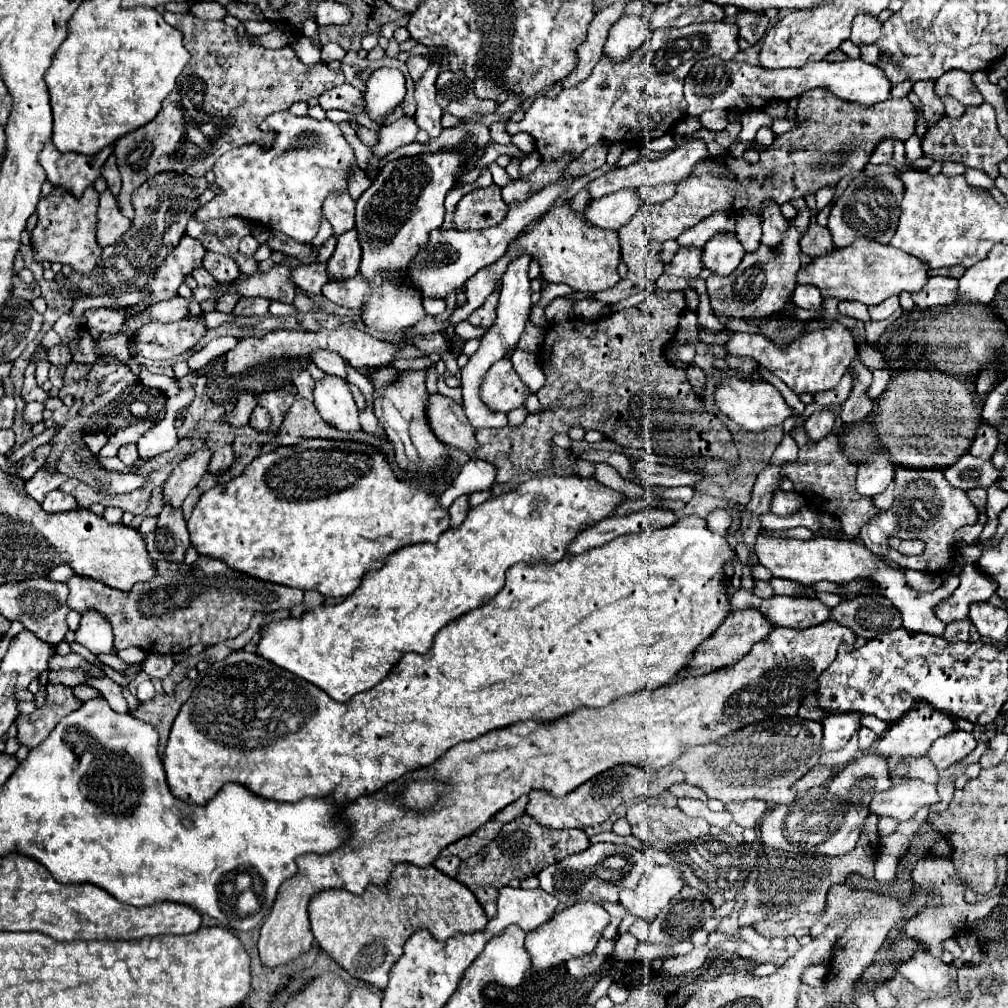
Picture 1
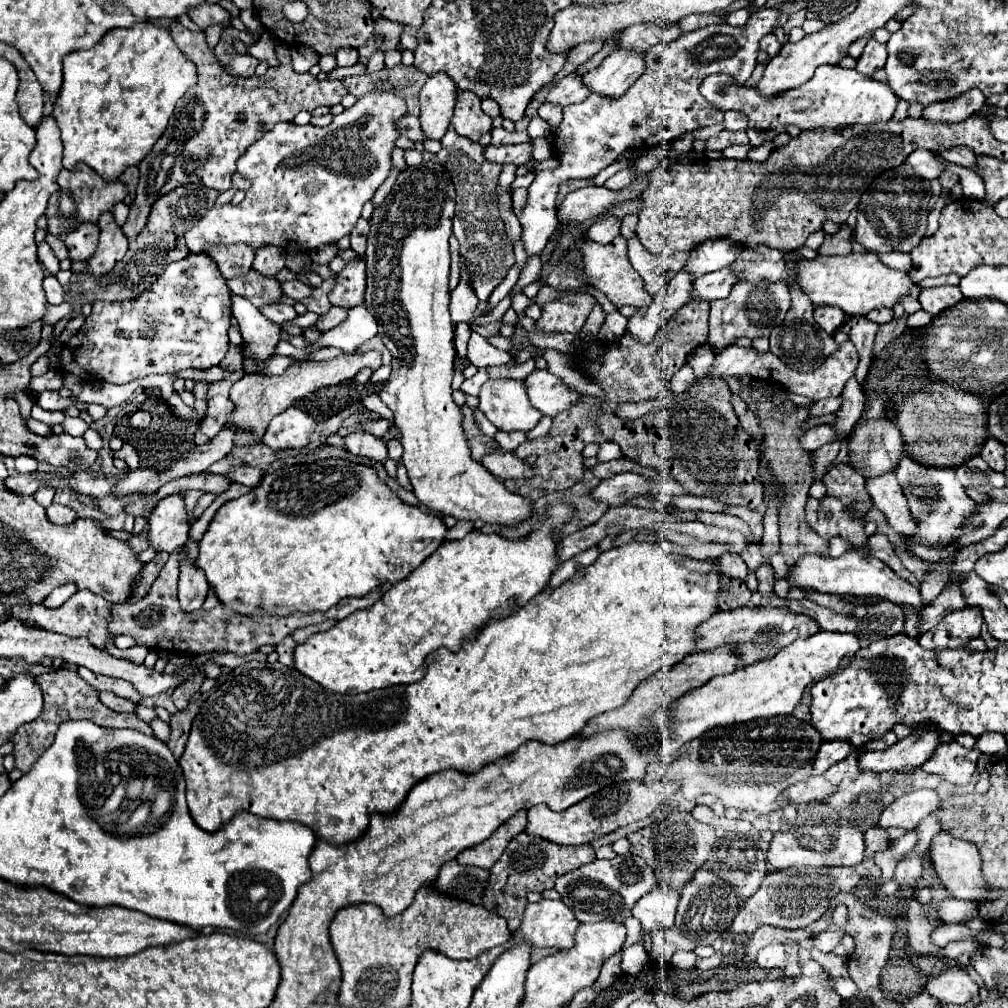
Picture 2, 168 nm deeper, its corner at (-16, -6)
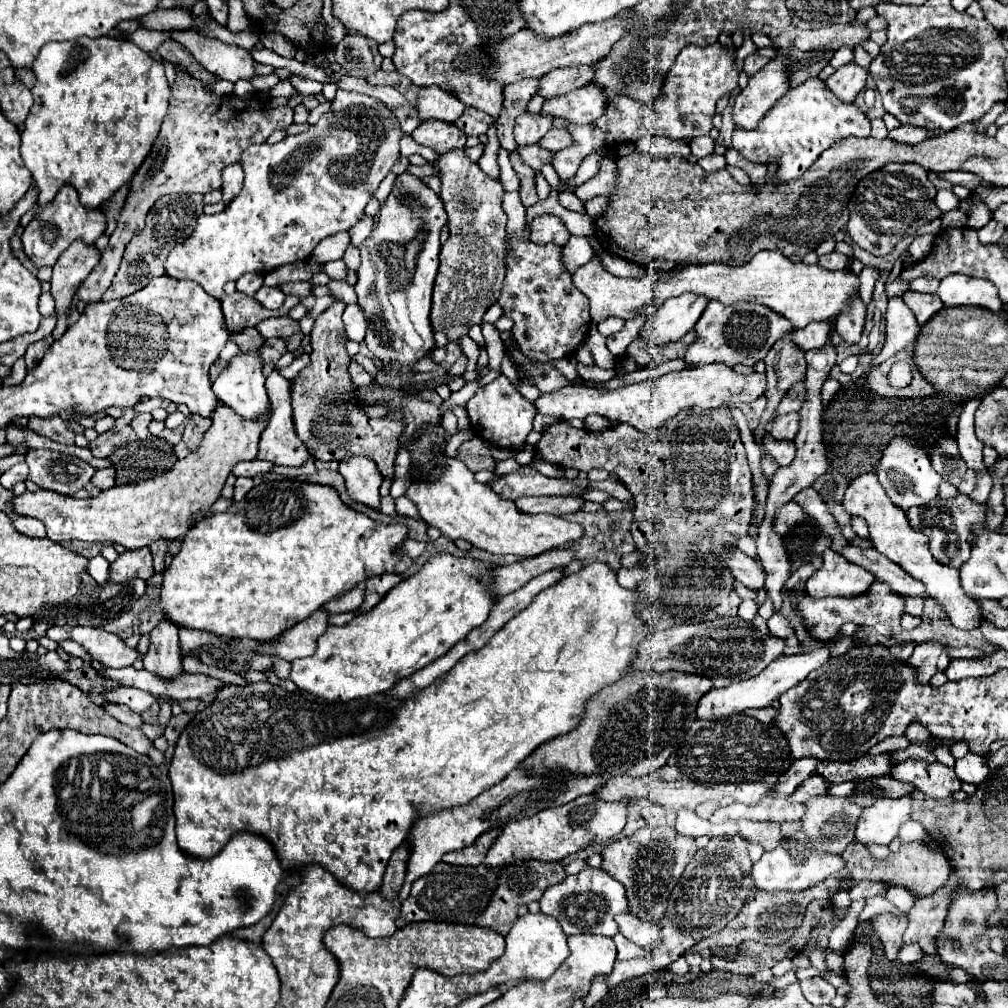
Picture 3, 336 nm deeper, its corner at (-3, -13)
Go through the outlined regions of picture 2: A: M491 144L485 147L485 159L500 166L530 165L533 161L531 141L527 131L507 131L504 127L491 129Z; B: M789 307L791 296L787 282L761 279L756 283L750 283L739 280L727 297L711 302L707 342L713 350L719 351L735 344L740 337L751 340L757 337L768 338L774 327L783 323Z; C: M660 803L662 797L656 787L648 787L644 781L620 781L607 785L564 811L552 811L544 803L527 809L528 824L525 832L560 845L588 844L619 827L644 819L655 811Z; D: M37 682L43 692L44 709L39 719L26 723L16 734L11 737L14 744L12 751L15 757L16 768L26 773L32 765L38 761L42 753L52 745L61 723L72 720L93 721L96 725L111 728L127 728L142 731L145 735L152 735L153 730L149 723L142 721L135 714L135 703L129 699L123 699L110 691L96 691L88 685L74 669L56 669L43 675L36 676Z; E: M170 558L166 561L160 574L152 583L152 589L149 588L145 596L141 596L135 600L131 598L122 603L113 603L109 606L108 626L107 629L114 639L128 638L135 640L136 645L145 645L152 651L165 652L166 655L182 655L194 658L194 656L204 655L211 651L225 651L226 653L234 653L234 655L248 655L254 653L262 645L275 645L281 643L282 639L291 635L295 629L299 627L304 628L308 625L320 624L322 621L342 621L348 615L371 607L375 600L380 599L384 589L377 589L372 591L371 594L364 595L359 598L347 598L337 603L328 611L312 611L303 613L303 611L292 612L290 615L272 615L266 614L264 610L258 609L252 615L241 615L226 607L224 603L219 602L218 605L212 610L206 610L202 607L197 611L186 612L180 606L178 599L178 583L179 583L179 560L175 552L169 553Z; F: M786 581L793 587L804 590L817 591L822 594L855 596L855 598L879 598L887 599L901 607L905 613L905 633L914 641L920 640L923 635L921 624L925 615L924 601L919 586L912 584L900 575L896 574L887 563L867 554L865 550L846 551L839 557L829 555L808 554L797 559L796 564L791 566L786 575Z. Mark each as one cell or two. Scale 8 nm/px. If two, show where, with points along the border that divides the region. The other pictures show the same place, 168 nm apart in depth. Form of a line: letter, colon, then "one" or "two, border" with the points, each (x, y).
A: two, border (529, 140), (499, 145), (491, 144)
B: one
C: one
D: two, border (99, 692), (99, 700), (112, 710), (134, 713)
E: one
F: one

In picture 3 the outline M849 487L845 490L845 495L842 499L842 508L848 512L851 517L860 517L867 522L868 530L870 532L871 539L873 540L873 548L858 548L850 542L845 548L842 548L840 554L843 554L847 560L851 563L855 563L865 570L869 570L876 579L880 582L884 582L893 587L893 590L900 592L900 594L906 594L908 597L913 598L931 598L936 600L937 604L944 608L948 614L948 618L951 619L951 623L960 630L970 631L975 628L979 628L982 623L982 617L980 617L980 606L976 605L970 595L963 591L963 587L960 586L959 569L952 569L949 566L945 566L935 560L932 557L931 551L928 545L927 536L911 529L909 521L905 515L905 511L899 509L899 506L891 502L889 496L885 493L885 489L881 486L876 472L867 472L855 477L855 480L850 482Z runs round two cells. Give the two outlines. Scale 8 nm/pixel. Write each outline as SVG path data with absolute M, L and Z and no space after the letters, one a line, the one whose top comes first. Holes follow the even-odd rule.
M867 472L855 477L845 490L842 508L851 517L860 517L867 522L873 546L885 554L892 562L902 566L903 570L925 585L927 592L944 608L951 623L960 630L970 631L979 628L982 623L980 606L976 605L970 595L960 586L959 569L952 569L932 557L927 536L911 529L905 511L891 502L885 489L881 486L876 472Z
M849 542L845 548L841 549L840 554L843 554L851 563L869 570L876 579L889 584L900 594L919 599L932 597L925 589L924 584L874 547L867 550L867 548L858 548Z

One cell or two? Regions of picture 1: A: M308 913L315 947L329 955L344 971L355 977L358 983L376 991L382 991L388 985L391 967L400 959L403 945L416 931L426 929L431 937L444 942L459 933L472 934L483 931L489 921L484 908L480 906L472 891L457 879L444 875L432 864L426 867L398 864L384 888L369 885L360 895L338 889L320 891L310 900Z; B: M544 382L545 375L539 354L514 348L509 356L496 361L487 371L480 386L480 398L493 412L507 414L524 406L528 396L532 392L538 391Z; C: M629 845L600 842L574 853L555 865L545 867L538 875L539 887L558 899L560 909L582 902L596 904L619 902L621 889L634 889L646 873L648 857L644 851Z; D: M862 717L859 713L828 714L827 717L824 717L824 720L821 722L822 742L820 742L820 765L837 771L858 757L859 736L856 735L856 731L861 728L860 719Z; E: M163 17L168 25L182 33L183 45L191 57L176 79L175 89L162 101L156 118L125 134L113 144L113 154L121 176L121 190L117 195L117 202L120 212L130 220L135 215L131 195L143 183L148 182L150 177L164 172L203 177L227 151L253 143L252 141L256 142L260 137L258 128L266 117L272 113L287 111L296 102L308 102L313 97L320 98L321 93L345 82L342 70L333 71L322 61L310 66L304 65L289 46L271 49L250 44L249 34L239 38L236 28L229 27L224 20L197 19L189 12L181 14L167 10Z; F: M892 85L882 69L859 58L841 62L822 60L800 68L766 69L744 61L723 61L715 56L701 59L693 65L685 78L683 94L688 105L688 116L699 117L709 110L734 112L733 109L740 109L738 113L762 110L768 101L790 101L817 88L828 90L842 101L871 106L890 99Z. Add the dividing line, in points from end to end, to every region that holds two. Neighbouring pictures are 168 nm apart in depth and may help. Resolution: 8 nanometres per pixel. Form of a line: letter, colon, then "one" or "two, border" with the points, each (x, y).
A: one
B: two, border (509, 356), (509, 361), (515, 372), (533, 391)
C: one
D: two, border (855, 731), (844, 746), (821, 753)
E: one
F: one

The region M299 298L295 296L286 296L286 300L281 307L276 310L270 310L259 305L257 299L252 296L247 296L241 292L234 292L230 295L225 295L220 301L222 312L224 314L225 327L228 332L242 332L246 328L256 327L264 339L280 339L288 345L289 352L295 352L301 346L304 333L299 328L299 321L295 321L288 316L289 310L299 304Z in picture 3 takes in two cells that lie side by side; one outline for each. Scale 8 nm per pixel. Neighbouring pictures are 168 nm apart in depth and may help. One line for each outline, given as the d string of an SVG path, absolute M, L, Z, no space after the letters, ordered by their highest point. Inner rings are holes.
M241 292L225 295L220 301L224 314L225 327L228 332L242 332L246 328L257 327L263 320L268 318L280 318L288 316L289 310L299 304L299 298L286 296L281 307L270 310L259 305L257 299Z
M284 316L263 320L256 328L264 339L280 339L288 345L289 352L295 352L301 346L301 340L304 337L299 327L299 321Z

